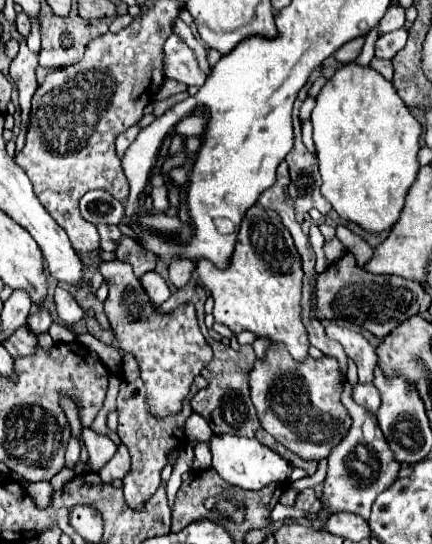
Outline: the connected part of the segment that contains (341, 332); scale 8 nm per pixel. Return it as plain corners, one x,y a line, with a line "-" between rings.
332,323
326,327
326,335
330,339
336,339
346,355
356,363
358,367
358,379
360,383
372,383
374,379
374,367
376,367
376,353
374,347
353,330

